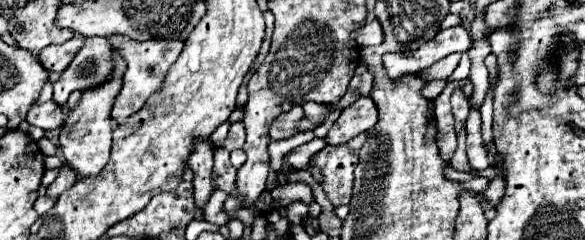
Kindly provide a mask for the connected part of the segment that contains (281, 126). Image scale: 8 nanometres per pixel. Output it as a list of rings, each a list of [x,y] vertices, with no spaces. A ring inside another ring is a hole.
[[[300,105],[292,107],[288,113],[282,113],[272,125],[270,125],[270,137],[272,139],[290,139],[296,135],[296,123],[300,123],[300,117],[304,117],[304,111]]]

